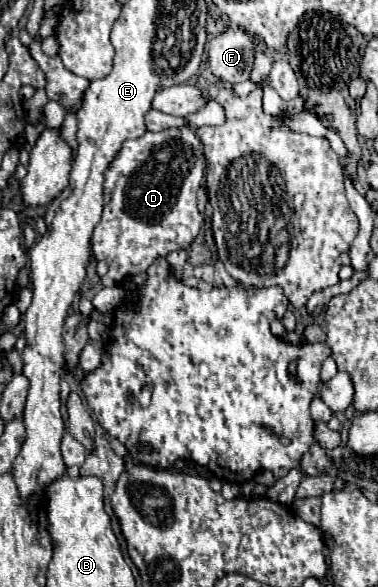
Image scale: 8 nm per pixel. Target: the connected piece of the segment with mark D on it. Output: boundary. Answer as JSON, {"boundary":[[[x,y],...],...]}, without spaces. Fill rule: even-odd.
{"boundary":[[[187,126],[183,128],[167,128],[167,130],[161,130],[161,132],[147,132],[145,136],[141,138],[135,138],[135,140],[127,140],[121,148],[121,152],[117,154],[115,162],[109,166],[109,170],[105,172],[105,208],[103,208],[103,218],[101,222],[97,224],[95,232],[93,232],[93,256],[95,260],[103,260],[109,264],[109,270],[105,276],[101,276],[101,284],[103,286],[115,286],[119,284],[121,280],[129,278],[129,276],[135,276],[139,272],[145,272],[159,256],[167,256],[169,252],[173,250],[179,250],[179,248],[189,248],[191,242],[195,240],[195,236],[199,234],[201,226],[203,226],[203,216],[199,214],[197,210],[197,190],[203,182],[203,176],[205,176],[205,156],[203,156],[203,144],[201,140],[195,136],[195,132]]]}

